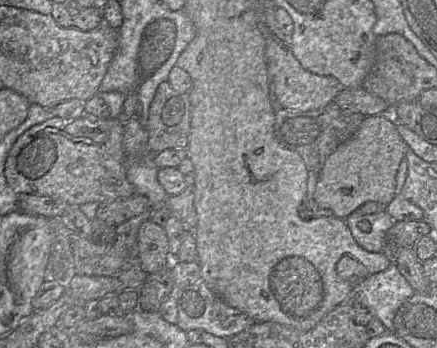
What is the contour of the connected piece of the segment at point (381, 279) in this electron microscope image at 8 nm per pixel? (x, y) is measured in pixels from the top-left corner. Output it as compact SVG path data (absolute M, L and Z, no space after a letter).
M393 263L384 271L368 276L354 288L358 304L369 309L374 319L385 326L386 332L394 331L396 311L414 293L415 290Z

